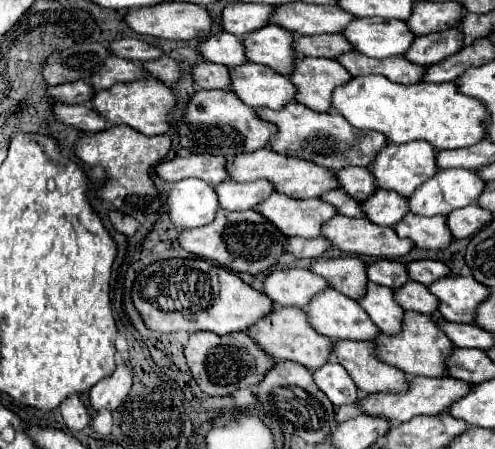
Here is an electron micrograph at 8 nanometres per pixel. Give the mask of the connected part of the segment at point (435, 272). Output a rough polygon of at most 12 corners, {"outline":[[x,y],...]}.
{"outline":[[417,260],[407,264],[415,282],[431,286],[449,276],[443,262]]}

